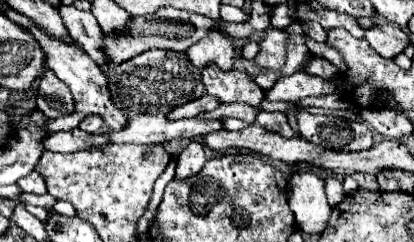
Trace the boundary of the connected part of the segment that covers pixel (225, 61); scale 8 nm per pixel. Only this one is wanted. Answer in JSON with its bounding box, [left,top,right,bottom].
[186,30,234,72]

